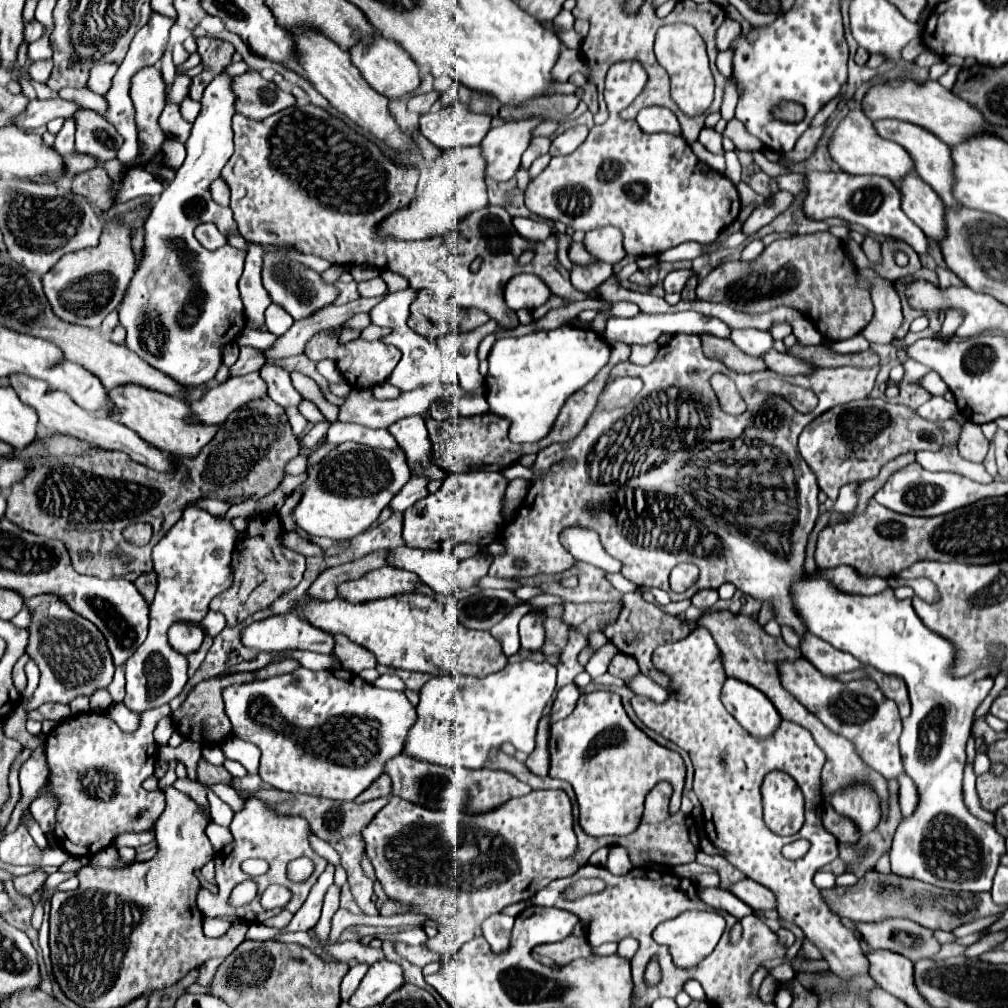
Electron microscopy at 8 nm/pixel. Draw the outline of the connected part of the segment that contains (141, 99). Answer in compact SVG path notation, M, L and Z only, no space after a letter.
M155 66L141 68L131 78L129 94L137 112L135 120L139 126L139 140L143 142L143 148L139 148L137 166L143 166L167 138L157 122L165 106L165 84L161 70Z

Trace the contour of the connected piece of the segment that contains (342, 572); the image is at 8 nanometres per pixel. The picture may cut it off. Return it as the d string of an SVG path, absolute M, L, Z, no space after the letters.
M377 550L377 552L363 556L359 560L329 568L311 584L307 594L311 598L319 598L319 600L333 600L337 596L339 584L349 582L349 580L357 580L357 578L365 576L369 570L375 570L381 566L385 566L385 550Z

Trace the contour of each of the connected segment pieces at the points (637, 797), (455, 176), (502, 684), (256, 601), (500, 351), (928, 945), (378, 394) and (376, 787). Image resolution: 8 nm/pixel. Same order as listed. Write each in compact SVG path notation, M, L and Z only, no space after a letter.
M583 692L579 696L579 704L571 716L551 724L551 738L549 738L549 752L551 752L551 778L567 780L577 796L579 802L579 824L589 836L627 836L631 834L641 820L645 796L651 788L665 780L673 786L673 796L669 804L669 812L675 814L681 806L681 792L685 784L685 764L681 756L665 746L653 742L645 732L641 732L625 714L621 706L619 694L613 692Z
M481 146L473 148L455 148L441 152L431 164L421 164L421 180L417 186L417 198L409 208L403 208L395 214L391 214L385 224L381 226L381 234L385 238L401 238L401 240L423 240L439 234L449 234L455 230L457 222L465 218L469 212L485 208L487 206L487 188L485 188L485 160Z
M523 660L515 664L507 664L503 670L485 676L483 680L475 680L469 676L435 676L431 678L419 692L421 700L417 706L417 722L415 728L411 728L405 744L405 754L425 760L431 764L447 766L463 766L463 768L483 768L491 748L499 748L503 742L511 742L517 750L531 754L535 748L535 732L537 732L537 722L541 720L543 708L553 700L555 694L555 666L549 662L533 662L533 660Z
M275 514L257 516L257 520L253 520L253 526L249 526L245 532L239 534L233 552L233 566L237 568L233 584L231 588L227 588L227 592L221 592L219 596L215 596L215 600L211 600L211 610L221 612L227 618L227 626L235 626L237 622L243 622L257 610L271 606L277 596L295 588L301 582L305 572L305 558L297 556L293 550L283 548L279 544L279 534L281 528Z
M569 324L521 338L499 338L487 358L489 410L511 420L509 438L515 444L539 442L551 432L565 400L593 380L609 362L609 354L611 346L605 344L601 334Z
M891 918L879 924L857 922L855 928L871 948L891 950L913 962L919 958L933 958L941 950L941 944L935 940L933 932L911 920Z
M381 384L381 386L377 386L377 388L373 388L373 396L375 398L379 398L379 400L385 400L385 398L395 398L395 396L399 396L401 394L401 390L397 390L395 386L391 386L391 384Z
M387 774L379 776L379 780L375 780L375 784L371 784L371 788L367 788L367 792L361 792L357 796L357 802L369 802L381 796L389 796L391 794L391 780Z

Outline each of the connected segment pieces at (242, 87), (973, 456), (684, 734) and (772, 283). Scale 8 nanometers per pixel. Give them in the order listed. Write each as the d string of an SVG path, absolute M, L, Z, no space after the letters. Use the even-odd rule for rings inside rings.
M249 70L241 76L235 76L237 94L237 112L251 120L265 120L267 116L281 112L295 104L293 94L285 94L283 90L271 90L271 82L261 78L259 72Z
M965 424L959 436L959 454L971 462L983 462L989 450L989 440L983 436L979 424Z
M705 628L693 630L681 642L659 646L653 652L653 666L669 676L667 700L657 704L651 698L633 696L631 708L647 728L689 752L695 770L693 792L703 806L707 838L725 850L725 858L747 878L775 892L779 916L803 930L805 938L819 948L835 974L843 978L857 972L867 974L867 960L859 940L841 924L841 918L827 908L821 890L813 884L813 874L839 856L839 842L821 824L821 770L825 756L815 744L811 732L791 724L789 720L781 720L779 728L767 736L767 740L751 736L719 700L727 674L721 666L719 648ZM769 770L785 770L799 784L805 796L805 824L793 836L775 836L765 826L761 784ZM799 838L811 840L809 854L801 860L785 860L781 848Z
M829 232L807 236L791 236L769 244L761 256L751 262L731 260L719 264L711 274L699 280L697 298L707 302L723 302L737 312L763 314L777 306L799 310L819 328L823 338L837 342L859 334L873 318L869 292L855 288L853 260L845 244ZM843 250L843 262L841 262Z

